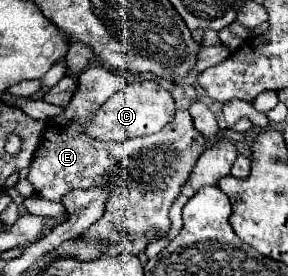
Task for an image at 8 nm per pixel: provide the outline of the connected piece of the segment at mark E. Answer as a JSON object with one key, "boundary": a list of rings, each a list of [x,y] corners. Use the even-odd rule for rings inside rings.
{"boundary":[[[225,44],[215,46],[201,46],[197,52],[197,64],[185,78],[161,78],[157,76],[157,84],[167,88],[175,100],[175,118],[165,126],[161,132],[155,132],[151,136],[141,136],[125,142],[101,142],[95,138],[89,138],[85,134],[87,124],[93,120],[93,114],[101,108],[101,104],[123,90],[127,86],[126,80],[113,72],[109,72],[101,66],[91,66],[85,72],[79,74],[79,90],[75,92],[71,104],[63,110],[63,114],[47,120],[43,142],[39,146],[37,158],[29,166],[27,180],[35,186],[35,194],[41,198],[59,202],[65,192],[73,188],[93,188],[99,186],[111,194],[111,202],[107,202],[105,214],[101,220],[97,220],[83,238],[99,238],[109,242],[111,248],[107,248],[109,254],[119,252],[131,252],[139,254],[145,250],[145,242],[153,238],[159,230],[159,234],[169,232],[169,208],[173,200],[179,196],[181,186],[187,182],[187,176],[191,174],[197,156],[207,148],[207,140],[201,136],[201,132],[195,130],[193,120],[187,112],[187,106],[195,102],[195,90],[193,82],[199,72],[207,70],[209,66],[219,64],[221,60],[229,58],[231,50]],[[133,160],[133,168],[125,168],[125,164]],[[123,234],[129,234],[129,242],[121,240]]]}

